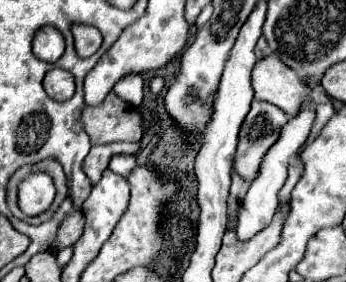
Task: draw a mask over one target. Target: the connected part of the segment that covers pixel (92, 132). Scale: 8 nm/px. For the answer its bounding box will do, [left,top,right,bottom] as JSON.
[83,92,141,146]

